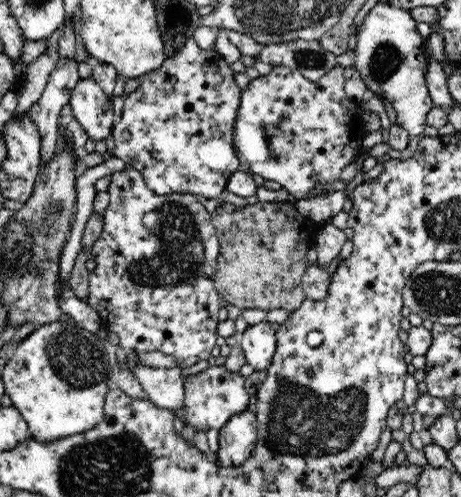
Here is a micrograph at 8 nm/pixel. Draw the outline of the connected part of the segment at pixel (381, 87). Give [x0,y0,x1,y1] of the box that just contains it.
[354,2,434,136]

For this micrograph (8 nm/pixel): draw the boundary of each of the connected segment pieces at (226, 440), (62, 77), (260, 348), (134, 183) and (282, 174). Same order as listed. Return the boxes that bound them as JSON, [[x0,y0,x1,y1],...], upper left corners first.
[[217,409,257,467],[29,59,78,168],[240,321,276,374],[87,165,220,368],[234,65,367,199]]

